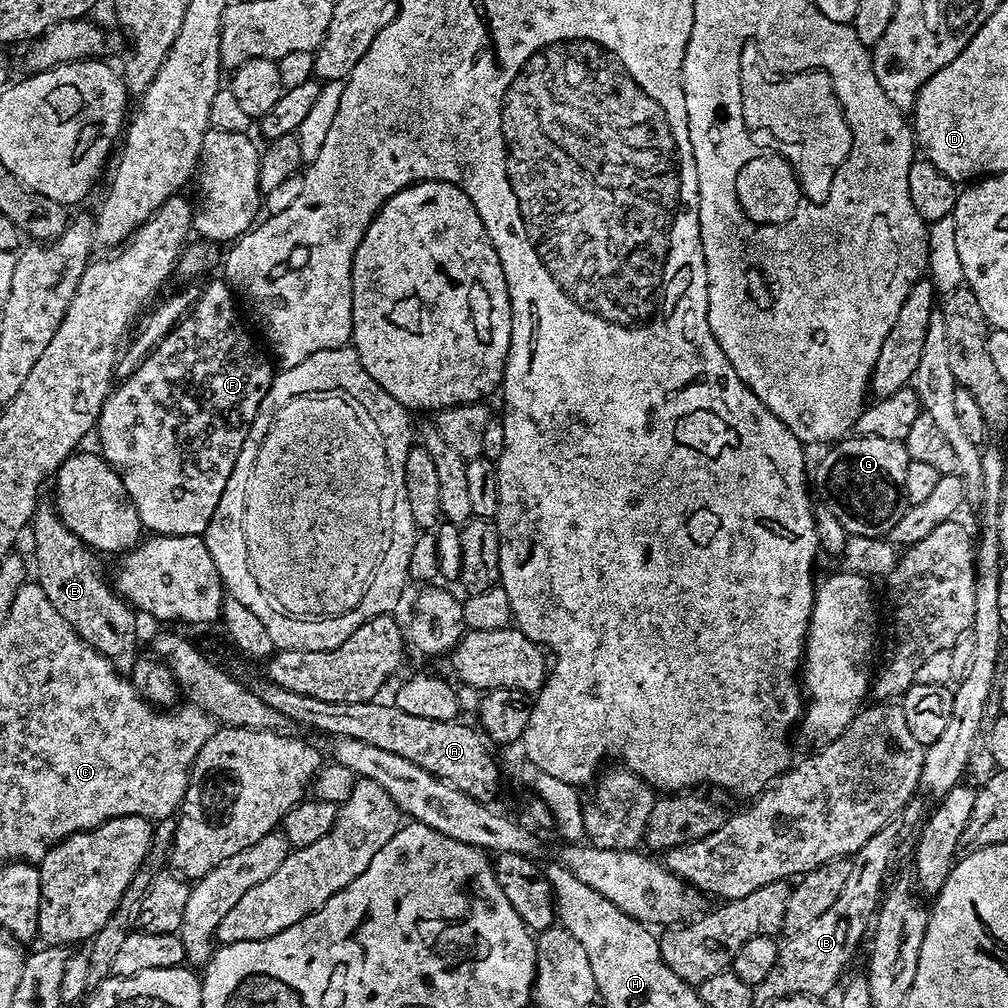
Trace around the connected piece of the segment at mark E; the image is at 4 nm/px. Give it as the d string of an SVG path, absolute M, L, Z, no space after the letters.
M37 507L30 521L30 533L36 539L36 576L42 594L50 598L50 606L62 614L69 626L84 642L102 654L122 674L131 673L138 655L136 649L137 613L121 599L111 583L99 576L97 553L84 544L63 524L51 507Z

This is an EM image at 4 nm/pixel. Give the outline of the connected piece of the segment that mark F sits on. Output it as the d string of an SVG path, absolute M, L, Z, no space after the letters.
M223 279L212 280L203 289L199 289L195 304L188 310L188 315L183 316L158 342L155 348L142 363L136 367L134 374L123 377L109 392L106 402L100 411L100 420L94 429L95 435L100 435L100 448L108 465L122 478L122 486L126 486L126 494L134 502L138 510L141 525L149 533L157 536L204 536L207 533L207 523L214 515L214 506L218 506L218 498L222 498L222 490L226 490L226 478L230 478L230 470L234 470L234 462L238 458L238 450L242 450L242 442L249 440L248 431L254 418L260 415L260 408L264 405L266 394L272 385L274 364L267 355L264 356L256 349L250 333L244 329L240 316L236 313L236 300L231 288Z

